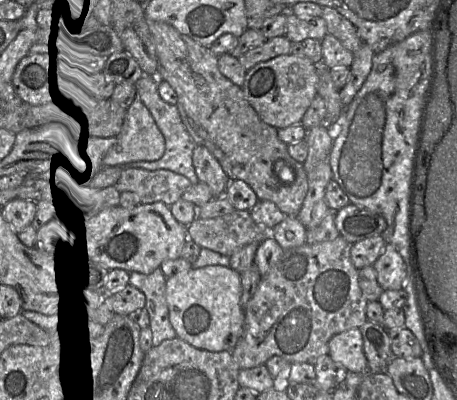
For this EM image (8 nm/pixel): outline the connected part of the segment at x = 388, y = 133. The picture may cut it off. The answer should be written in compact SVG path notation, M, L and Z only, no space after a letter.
M429 30L418 31L403 41L374 53L372 67L368 77L354 99L344 108L338 130L333 132L333 143L328 157L333 179L345 193L349 202L358 208L382 215L387 227L383 232L386 243L393 244L405 264L404 291L407 300L402 308L405 314L405 327L416 337L422 350L425 368L429 371L435 368L427 345L423 322L418 306L418 299L413 283L411 266L410 216L412 180L415 157L423 120L424 107L429 93L433 75L433 37Z

